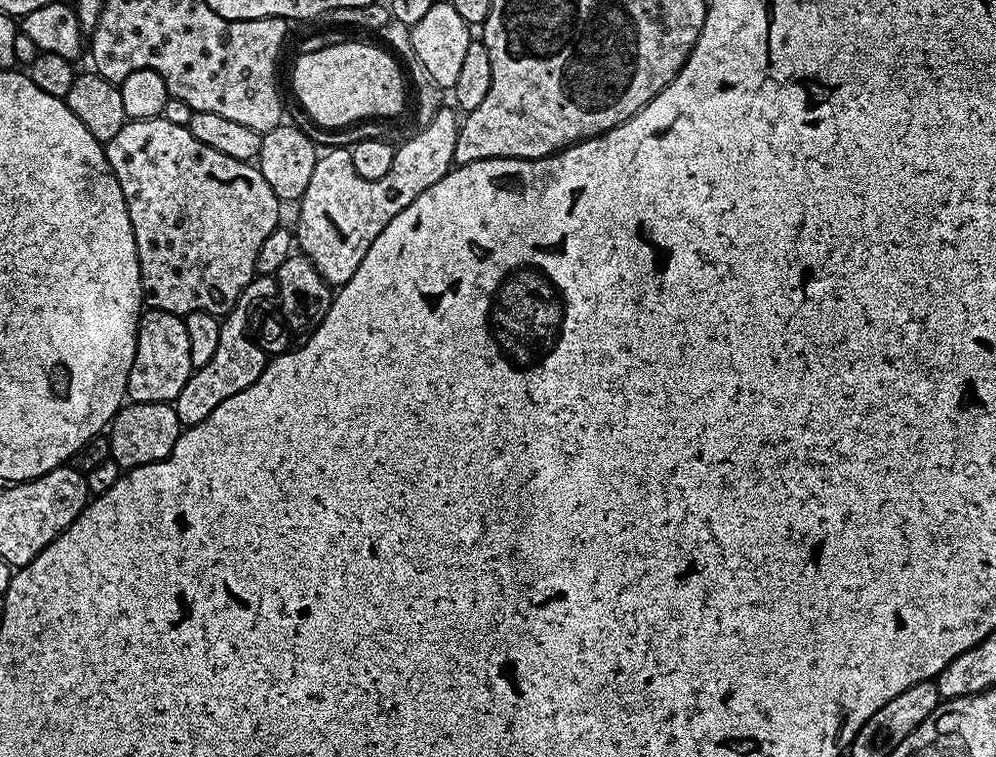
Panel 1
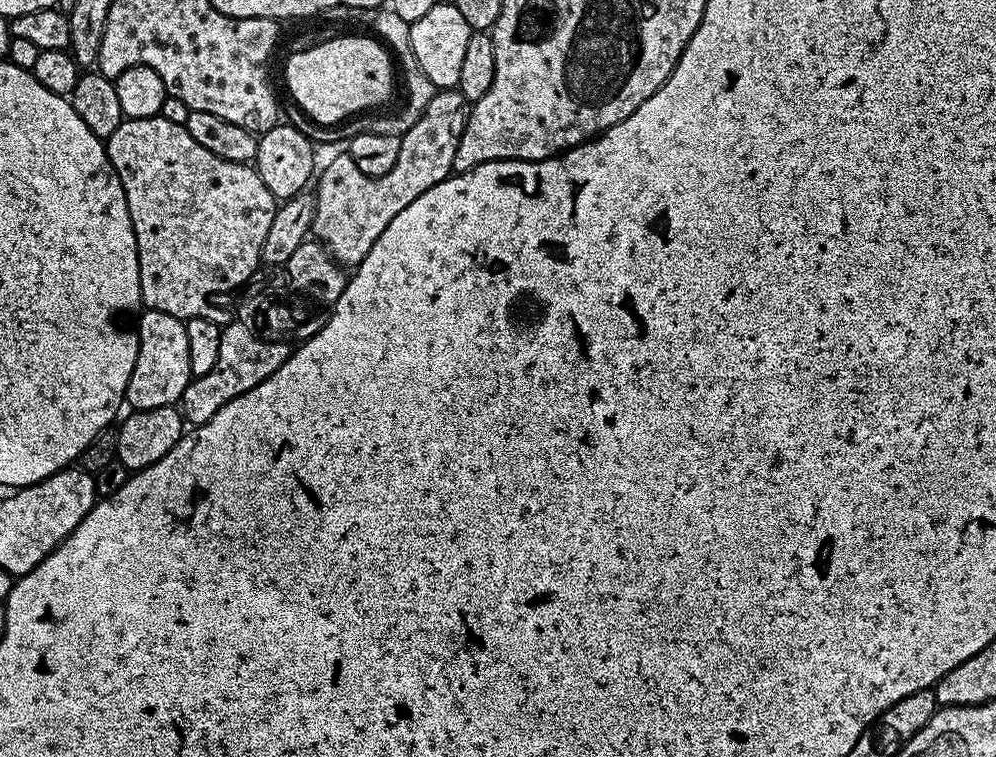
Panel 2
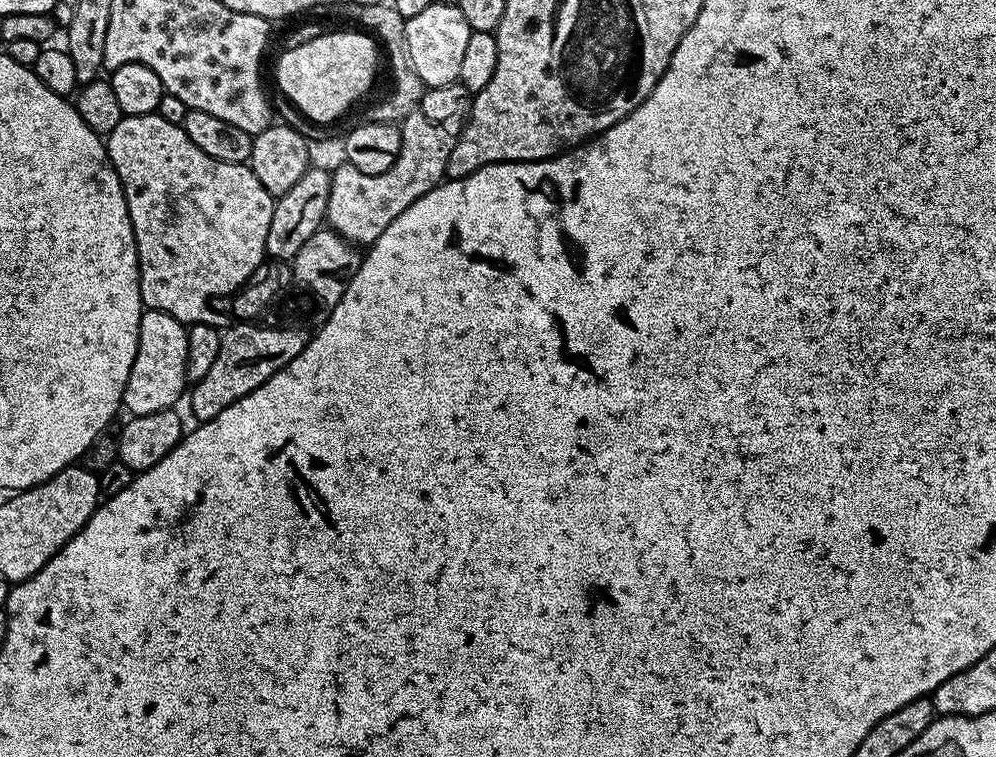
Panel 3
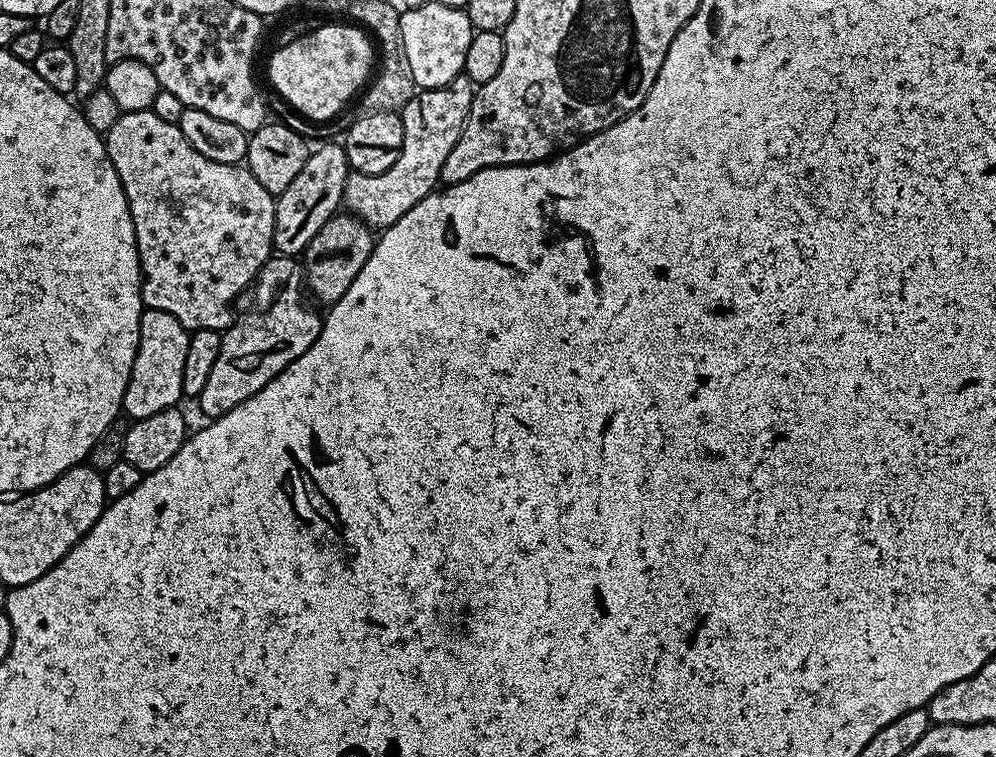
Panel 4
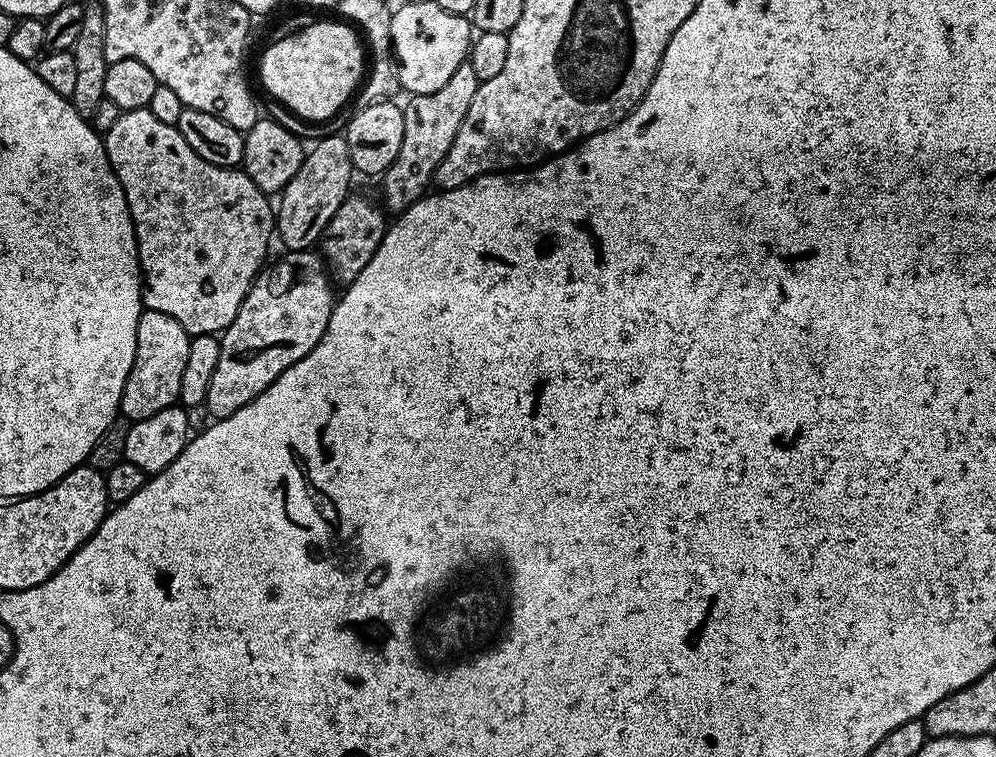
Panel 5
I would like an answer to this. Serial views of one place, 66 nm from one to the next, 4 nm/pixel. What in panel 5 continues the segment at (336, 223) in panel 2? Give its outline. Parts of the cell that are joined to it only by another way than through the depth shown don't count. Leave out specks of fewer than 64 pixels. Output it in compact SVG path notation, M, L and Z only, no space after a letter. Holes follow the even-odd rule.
M465 62L458 66L458 70L454 70L454 74L450 74L442 90L434 90L434 94L412 96L409 104L403 105L406 134L402 134L402 150L398 150L398 158L394 158L392 165L382 174L382 204L389 213L403 212L429 191L442 158L446 158L450 146L454 146L454 134L458 134L462 118L466 118L466 110L470 110L470 102L474 102L480 82L478 74L474 74L474 66Z

